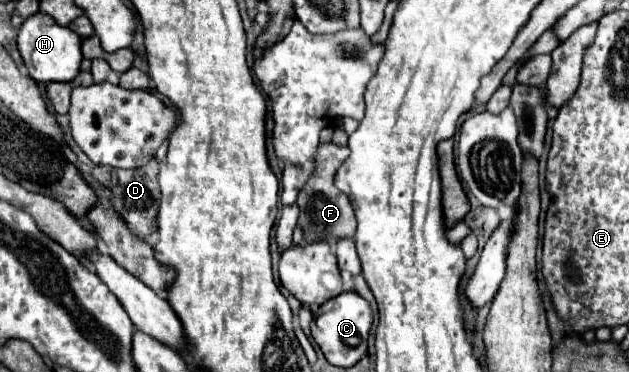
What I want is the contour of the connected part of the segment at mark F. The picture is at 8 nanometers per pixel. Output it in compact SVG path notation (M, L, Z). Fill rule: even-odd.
M319 144L317 168L297 198L297 204L301 208L299 226L305 232L305 242L315 242L315 240L335 242L339 238L349 238L355 234L357 220L353 214L353 206L349 198L341 190L337 190L337 186L333 184L335 172L339 170L339 166L345 162L347 156L349 156L349 148L341 148L335 144Z

